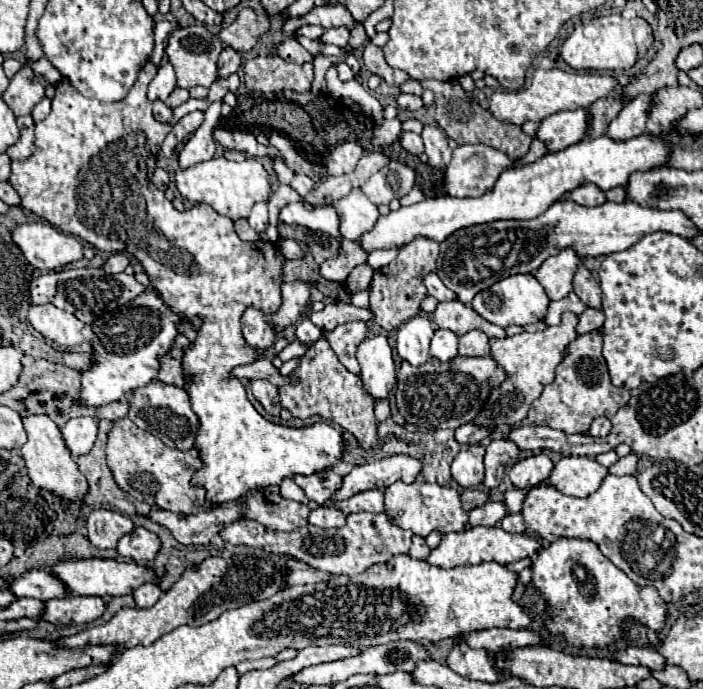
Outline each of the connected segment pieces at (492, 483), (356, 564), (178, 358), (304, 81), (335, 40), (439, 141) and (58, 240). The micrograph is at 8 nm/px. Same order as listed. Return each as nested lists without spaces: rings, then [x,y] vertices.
[[[508,439],[492,441],[486,447],[486,455],[484,455],[484,465],[486,465],[484,487],[496,489],[502,481],[506,467],[510,463],[514,463],[518,459],[518,455],[520,455],[520,449],[518,449],[518,445],[514,445],[514,441],[508,441]]]
[[[354,513],[346,517],[346,527],[340,529],[320,529],[314,525],[306,525],[290,533],[278,533],[266,529],[264,525],[258,525],[258,521],[244,519],[226,527],[220,535],[224,541],[232,545],[258,547],[274,555],[298,559],[318,571],[332,573],[332,575],[348,575],[348,577],[354,577],[370,569],[370,565],[386,563],[394,555],[406,555],[412,539],[412,533],[392,525],[386,513]]]
[[[174,347],[170,353],[166,353],[162,357],[162,369],[158,373],[158,381],[184,387],[188,383],[188,375],[182,369],[182,357],[184,357],[184,349],[180,347]]]
[[[254,57],[244,63],[246,87],[260,95],[278,93],[284,89],[306,93],[312,85],[312,63],[296,65],[280,57]]]
[[[338,27],[338,29],[326,29],[324,35],[320,37],[320,43],[326,45],[338,45],[338,47],[346,47],[350,37],[350,31],[346,27]]]
[[[424,125],[422,139],[428,155],[428,163],[436,169],[444,169],[452,159],[452,149],[448,147],[448,137],[438,125]]]
[[[26,223],[14,229],[14,243],[30,265],[40,271],[54,271],[82,259],[82,243],[74,235],[60,233],[52,225]]]

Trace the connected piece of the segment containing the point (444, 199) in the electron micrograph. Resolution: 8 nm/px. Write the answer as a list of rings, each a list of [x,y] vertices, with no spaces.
[[[606,135],[598,139],[584,139],[558,153],[546,153],[538,161],[524,165],[520,169],[506,169],[506,173],[502,173],[502,177],[498,177],[498,181],[494,183],[494,189],[488,189],[482,197],[476,199],[472,197],[456,199],[450,195],[426,197],[416,205],[400,207],[398,211],[380,215],[378,221],[374,223],[374,229],[366,231],[356,243],[366,253],[392,247],[402,249],[416,237],[426,237],[442,243],[454,231],[478,223],[490,223],[498,219],[534,219],[542,215],[564,193],[570,193],[584,183],[594,183],[602,191],[626,185],[630,173],[648,171],[666,163],[670,151],[672,151],[670,143],[650,135],[640,135],[628,141],[614,141]]]

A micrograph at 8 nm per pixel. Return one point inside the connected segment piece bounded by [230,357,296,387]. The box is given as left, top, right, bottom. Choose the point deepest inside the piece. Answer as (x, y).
(261, 368)

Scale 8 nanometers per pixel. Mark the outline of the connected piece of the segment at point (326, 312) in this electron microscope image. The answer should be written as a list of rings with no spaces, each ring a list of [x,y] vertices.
[[[330,303],[322,311],[312,313],[310,319],[312,319],[312,323],[316,327],[320,327],[324,333],[328,333],[336,325],[340,325],[340,323],[348,323],[348,321],[370,321],[372,319],[372,311],[370,309],[354,307],[350,303]]]

